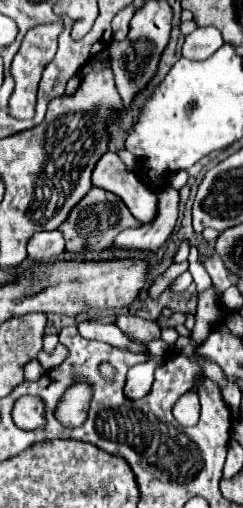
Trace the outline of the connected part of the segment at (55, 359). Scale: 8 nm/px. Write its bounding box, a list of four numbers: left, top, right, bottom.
[38,344,68,370]

